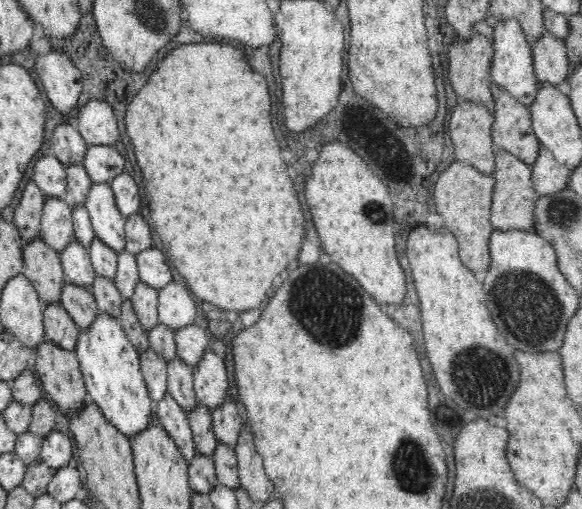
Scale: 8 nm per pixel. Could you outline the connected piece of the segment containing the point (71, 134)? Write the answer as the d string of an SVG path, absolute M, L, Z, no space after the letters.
M73 121L63 122L55 127L51 138L50 153L54 154L64 167L82 162L88 148L88 144L76 130Z

